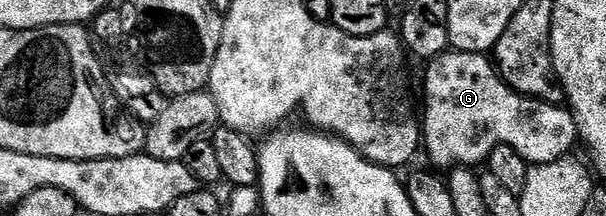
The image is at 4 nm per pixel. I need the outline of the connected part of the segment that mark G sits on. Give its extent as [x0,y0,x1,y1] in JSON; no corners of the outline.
[421,49,577,169]

